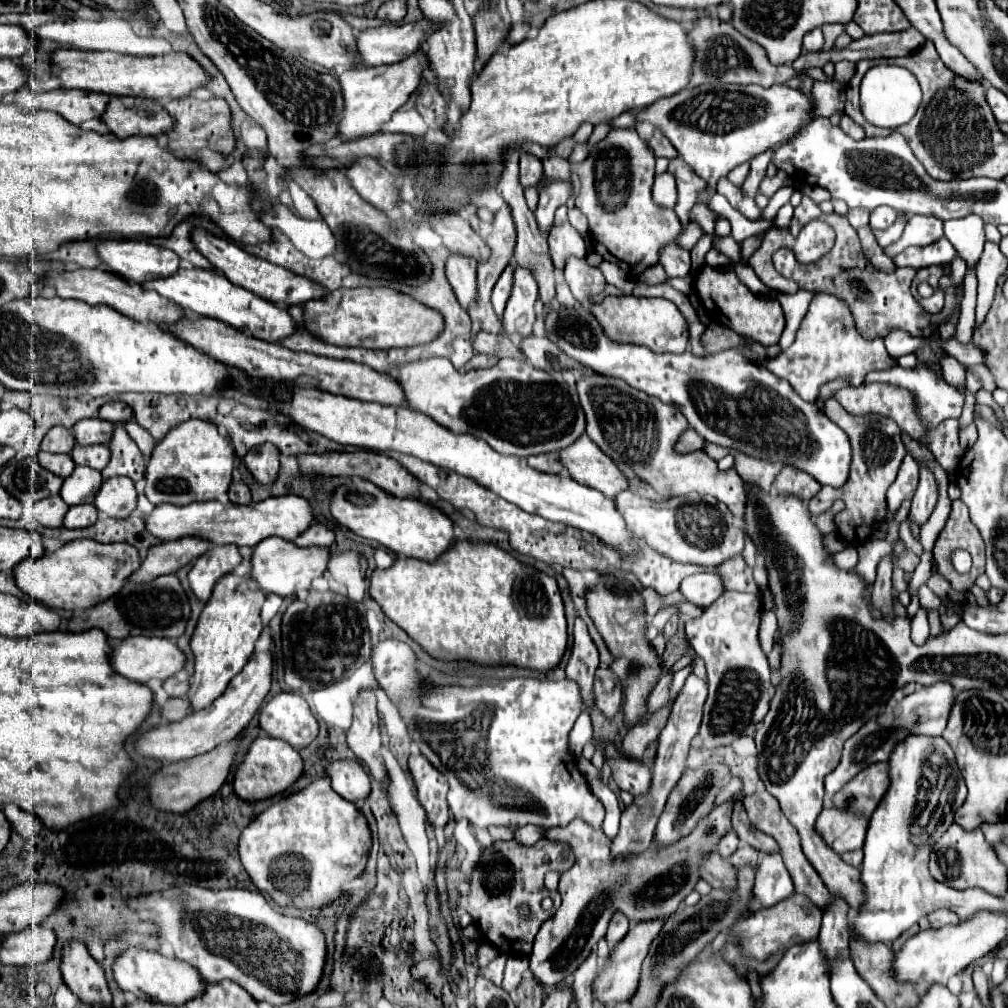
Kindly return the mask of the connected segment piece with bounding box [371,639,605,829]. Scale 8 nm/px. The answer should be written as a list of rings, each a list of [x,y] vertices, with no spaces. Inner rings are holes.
[[[381,641],[373,647],[375,665],[375,677],[381,685],[381,689],[387,693],[387,697],[397,705],[403,721],[407,723],[407,729],[417,741],[417,747],[421,755],[447,777],[449,781],[449,793],[447,803],[455,817],[465,817],[477,827],[507,827],[507,829],[519,829],[521,825],[537,825],[543,829],[549,827],[565,827],[573,819],[587,821],[593,829],[601,829],[605,809],[601,801],[591,793],[587,779],[577,771],[575,759],[571,759],[571,753],[567,749],[567,735],[573,729],[575,719],[579,717],[583,705],[581,705],[581,693],[573,681],[547,681],[547,679],[531,679],[531,677],[517,677],[517,679],[503,679],[497,685],[479,683],[479,685],[445,685],[433,687],[427,685],[421,679],[421,673],[417,671],[417,657],[411,651],[407,643],[401,641]],[[489,711],[489,735],[475,735],[475,713]],[[505,779],[507,783],[507,795],[511,795],[517,801],[517,807],[499,805],[495,799],[503,799],[505,793],[493,793],[493,785]]]

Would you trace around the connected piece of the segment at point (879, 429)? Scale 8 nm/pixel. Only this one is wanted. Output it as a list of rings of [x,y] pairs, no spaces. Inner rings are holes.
[[[827,399],[823,407],[825,407],[825,415],[847,433],[847,437],[851,441],[851,449],[853,449],[853,463],[851,463],[849,481],[839,489],[823,487],[817,493],[817,497],[813,497],[813,501],[809,501],[809,513],[813,517],[821,515],[833,505],[835,499],[841,499],[845,503],[845,509],[843,509],[843,513],[839,513],[835,517],[837,531],[841,531],[845,527],[861,527],[861,525],[873,525],[875,527],[875,525],[885,521],[885,515],[887,515],[887,497],[885,495],[887,495],[889,485],[897,477],[899,465],[901,465],[903,457],[907,455],[907,449],[905,449],[905,445],[885,445],[883,417],[879,417],[879,415],[859,417],[859,415],[847,413],[839,405],[837,399]]]

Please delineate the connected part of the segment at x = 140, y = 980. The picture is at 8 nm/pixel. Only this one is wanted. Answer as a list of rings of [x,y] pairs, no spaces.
[[[127,949],[123,955],[119,955],[113,963],[113,975],[125,993],[133,993],[139,999],[149,999],[155,1003],[177,1007],[185,1005],[185,1001],[201,997],[201,993],[205,993],[207,987],[207,983],[193,965],[179,959],[167,959],[161,953],[145,949]]]

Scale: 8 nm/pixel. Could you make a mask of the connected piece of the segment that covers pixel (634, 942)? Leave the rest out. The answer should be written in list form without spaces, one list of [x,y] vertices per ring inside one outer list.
[[[649,919],[649,921],[639,921],[637,925],[633,925],[629,929],[629,933],[617,943],[617,947],[611,953],[611,961],[605,965],[605,969],[599,973],[599,977],[593,983],[593,993],[599,1001],[605,1003],[619,1003],[619,1001],[631,1001],[631,997],[637,991],[639,985],[639,975],[641,975],[641,963],[647,957],[649,945],[653,943],[653,939],[657,937],[657,933],[661,933],[665,919]]]

